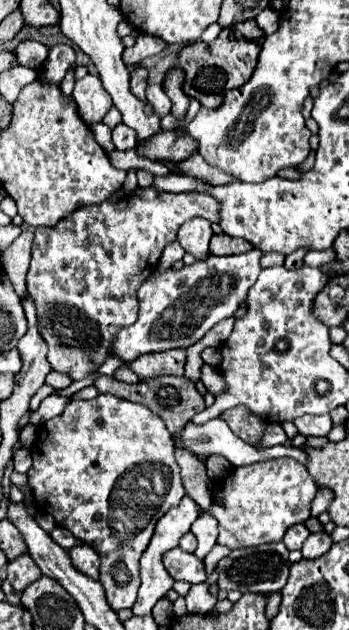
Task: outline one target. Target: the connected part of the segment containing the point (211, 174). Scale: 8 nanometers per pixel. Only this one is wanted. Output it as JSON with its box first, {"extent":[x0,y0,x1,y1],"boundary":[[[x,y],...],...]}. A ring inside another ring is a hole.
{"extent":[178,153,236,185],"boundary":[[[199,153],[193,154],[186,160],[178,162],[178,167],[183,174],[206,180],[213,185],[224,185],[236,181],[228,173],[217,167],[208,165]]]}

